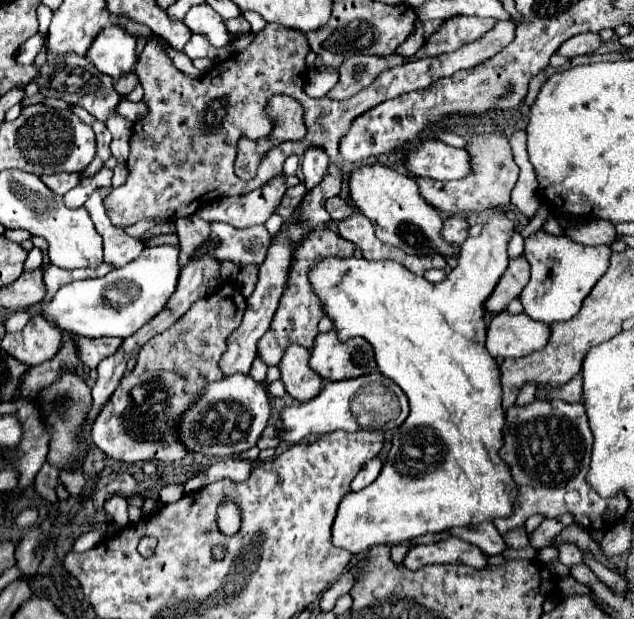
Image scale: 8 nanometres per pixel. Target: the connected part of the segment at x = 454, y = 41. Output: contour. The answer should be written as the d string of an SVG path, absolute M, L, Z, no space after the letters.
M479 16L449 18L443 22L441 30L427 40L427 44L419 50L419 54L415 54L413 60L423 58L423 56L437 56L443 52L453 52L453 50L461 48L463 44L469 44L469 42L481 38L481 34L491 30L493 24L495 24L495 20L489 18L489 28L487 28L487 18L479 18Z

